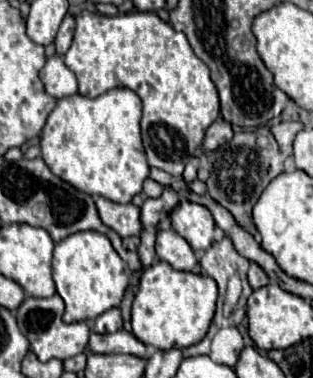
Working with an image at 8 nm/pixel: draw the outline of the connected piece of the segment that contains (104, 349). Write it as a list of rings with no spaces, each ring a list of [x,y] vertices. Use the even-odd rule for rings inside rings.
[[[119,329],[117,333],[105,333],[105,335],[91,333],[89,351],[93,351],[93,353],[125,353],[125,355],[135,355],[135,357],[143,357],[143,359],[147,355],[147,347],[137,337],[127,333],[125,329]]]

